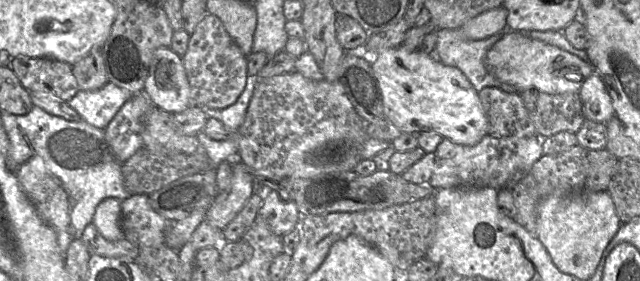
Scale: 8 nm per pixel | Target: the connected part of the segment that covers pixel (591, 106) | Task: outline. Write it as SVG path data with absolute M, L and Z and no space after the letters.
M593 73L579 90L585 119L605 124L615 116L612 100L598 74Z

